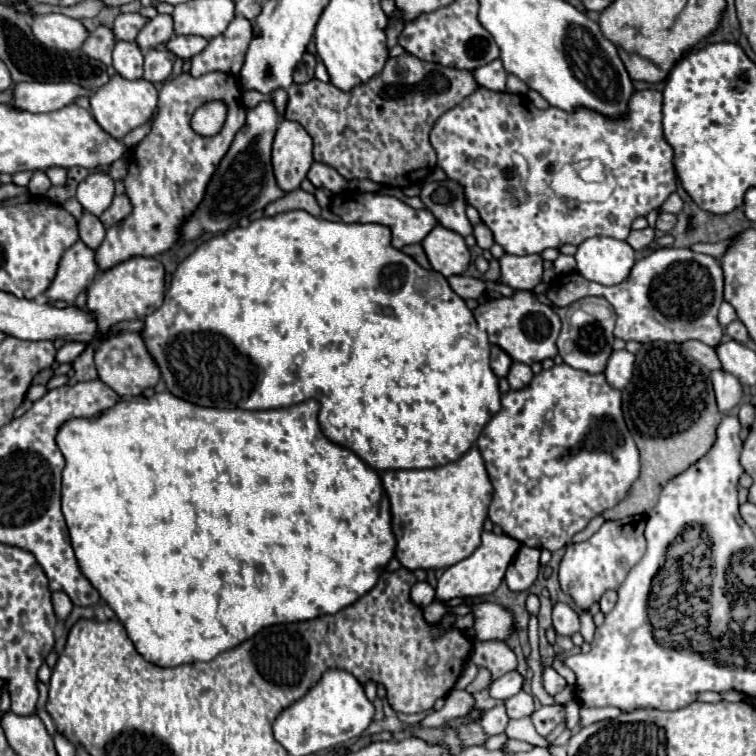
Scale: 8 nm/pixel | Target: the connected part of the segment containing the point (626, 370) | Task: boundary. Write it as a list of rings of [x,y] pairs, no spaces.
[[[627,350],[613,352],[605,370],[605,378],[609,380],[609,386],[623,390],[633,376],[633,362],[635,362],[635,356],[631,352]]]

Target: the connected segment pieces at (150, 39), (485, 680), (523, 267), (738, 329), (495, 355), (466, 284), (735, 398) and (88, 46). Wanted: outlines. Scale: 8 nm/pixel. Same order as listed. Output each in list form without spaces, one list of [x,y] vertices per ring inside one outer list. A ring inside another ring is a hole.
[[[157,14],[137,36],[137,44],[141,50],[157,48],[165,42],[169,42],[173,36],[173,20],[169,14]]]
[[[481,668],[479,670],[479,674],[477,674],[477,678],[465,688],[467,692],[471,692],[471,694],[475,694],[475,692],[479,692],[479,690],[483,690],[483,688],[487,688],[491,684],[491,672],[487,670],[487,668]]]
[[[503,254],[501,262],[501,282],[509,284],[513,290],[533,290],[543,276],[541,254],[513,256]]]
[[[733,320],[733,322],[725,328],[725,332],[727,332],[729,338],[733,338],[733,340],[737,340],[737,342],[741,342],[741,344],[745,344],[745,342],[749,340],[749,332],[747,332],[747,328],[745,328],[745,324],[743,324],[741,320]]]
[[[491,346],[491,368],[493,372],[499,376],[499,378],[505,378],[507,372],[509,372],[509,366],[511,366],[511,358],[497,346]]]
[[[449,276],[449,286],[463,298],[481,298],[485,294],[485,282],[477,280],[477,278],[467,278],[467,276]]]
[[[713,370],[711,380],[713,380],[715,396],[717,396],[717,406],[721,412],[729,412],[733,406],[739,404],[743,396],[743,386],[733,374],[725,370]]]
[[[99,26],[95,32],[91,32],[89,40],[83,44],[83,52],[89,58],[101,60],[105,64],[111,64],[111,52],[113,52],[115,42],[117,40],[115,40],[113,30],[107,28],[107,26]]]

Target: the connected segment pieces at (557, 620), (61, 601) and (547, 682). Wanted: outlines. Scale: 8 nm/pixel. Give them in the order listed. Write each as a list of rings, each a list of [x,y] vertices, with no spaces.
[[[557,602],[553,606],[553,628],[557,630],[557,634],[573,636],[575,632],[579,632],[577,612],[571,606],[567,606],[565,602]]]
[[[53,592],[51,594],[51,602],[53,602],[53,610],[55,610],[55,616],[59,622],[65,622],[73,604],[69,600],[69,596],[65,596],[65,592]]]
[[[547,668],[545,672],[543,672],[543,686],[545,686],[545,690],[553,696],[553,694],[557,694],[559,690],[563,690],[565,688],[565,678],[561,678],[553,668]]]

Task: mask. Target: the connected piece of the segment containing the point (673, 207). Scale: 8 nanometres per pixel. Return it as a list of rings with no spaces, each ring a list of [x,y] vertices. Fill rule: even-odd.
[[[674,192],[669,196],[669,198],[663,203],[663,205],[658,209],[661,212],[678,214],[683,209],[684,202],[681,197]]]

